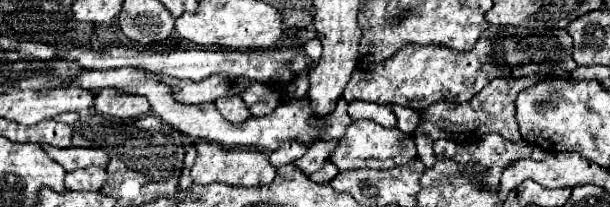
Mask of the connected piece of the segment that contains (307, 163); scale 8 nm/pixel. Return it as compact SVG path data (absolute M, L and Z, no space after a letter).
M316 141L308 147L306 155L300 157L294 165L300 167L306 175L310 175L324 165L324 161L330 157L330 153L334 151L336 145L338 145L338 141Z

